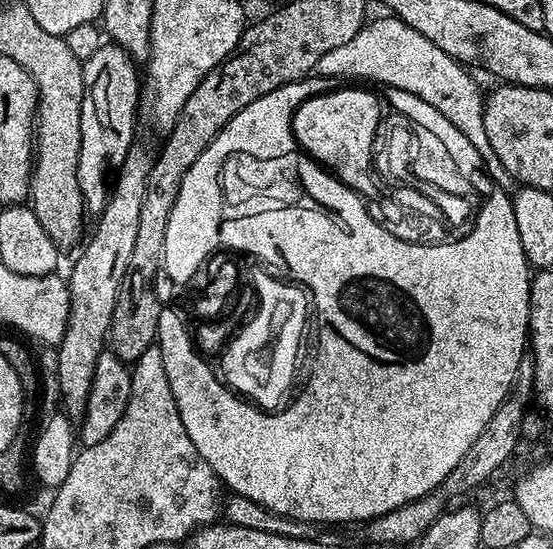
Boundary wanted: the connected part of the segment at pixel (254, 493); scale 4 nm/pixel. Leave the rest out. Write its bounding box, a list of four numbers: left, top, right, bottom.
[156,76,531,524]

